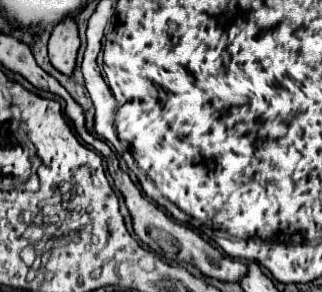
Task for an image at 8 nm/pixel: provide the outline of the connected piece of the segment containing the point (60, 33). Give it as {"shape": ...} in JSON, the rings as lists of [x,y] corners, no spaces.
{"shape":[[[72,17],[64,19],[58,23],[52,31],[48,51],[50,51],[50,61],[52,65],[62,71],[64,75],[72,75],[76,67],[76,55],[80,49],[80,35],[78,35],[78,25]]]}

